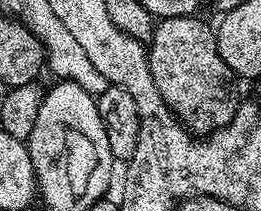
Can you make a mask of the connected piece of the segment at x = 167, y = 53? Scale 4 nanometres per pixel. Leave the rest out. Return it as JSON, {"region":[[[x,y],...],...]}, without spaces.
{"region":[[[200,17],[162,18],[154,25],[153,39],[147,43],[149,71],[159,96],[177,115],[182,127],[194,130],[197,136],[214,134],[235,116],[239,97],[233,91],[235,75],[219,56],[214,27],[200,22]]]}

